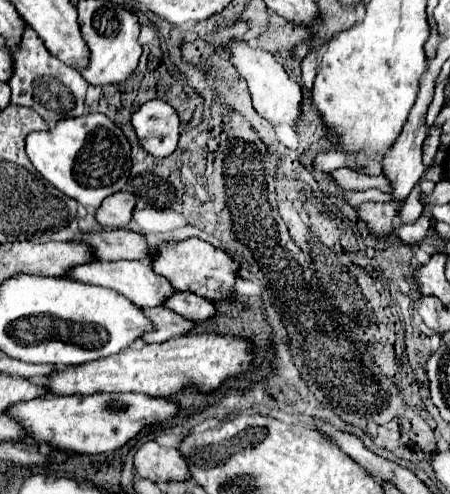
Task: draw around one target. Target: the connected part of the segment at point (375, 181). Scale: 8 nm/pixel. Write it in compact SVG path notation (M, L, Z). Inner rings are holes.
M336 168L330 170L328 176L342 188L352 188L352 190L368 190L368 188L380 188L382 192L388 192L388 180L384 176L368 176L368 174L358 174L356 170L350 168Z

